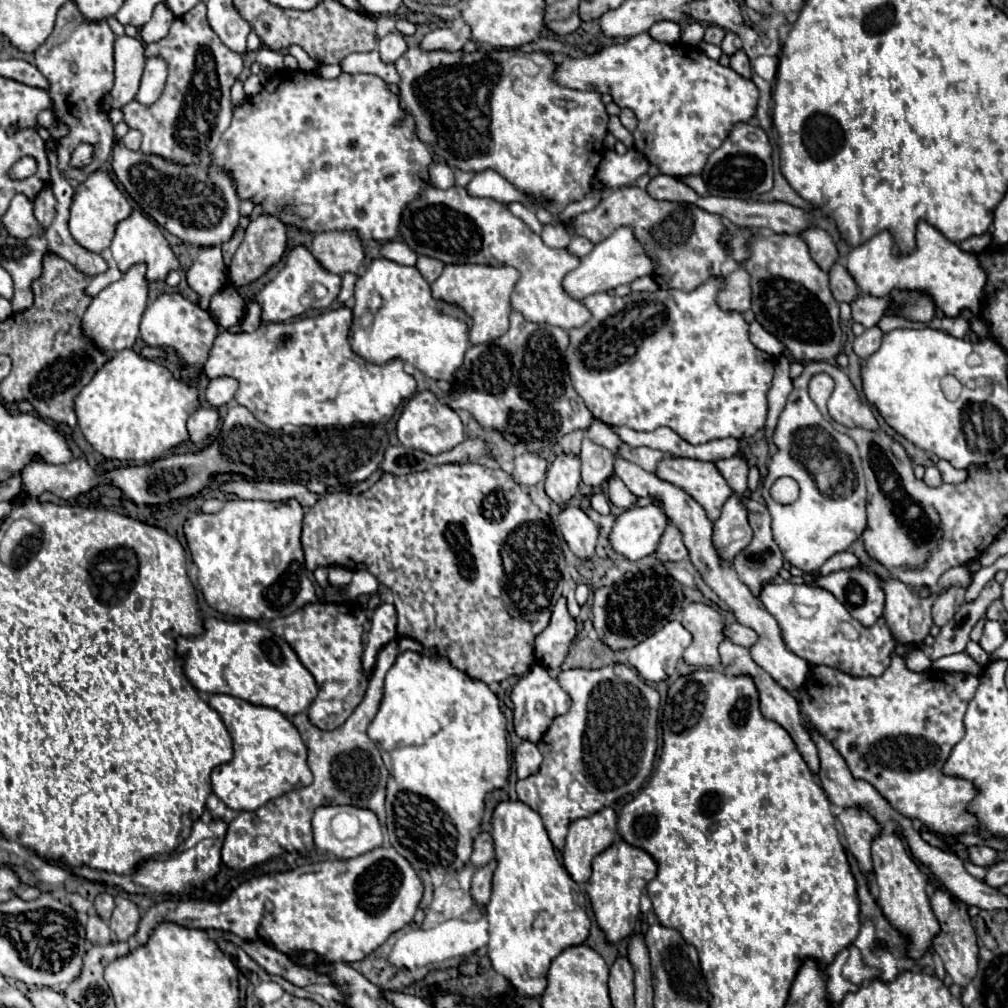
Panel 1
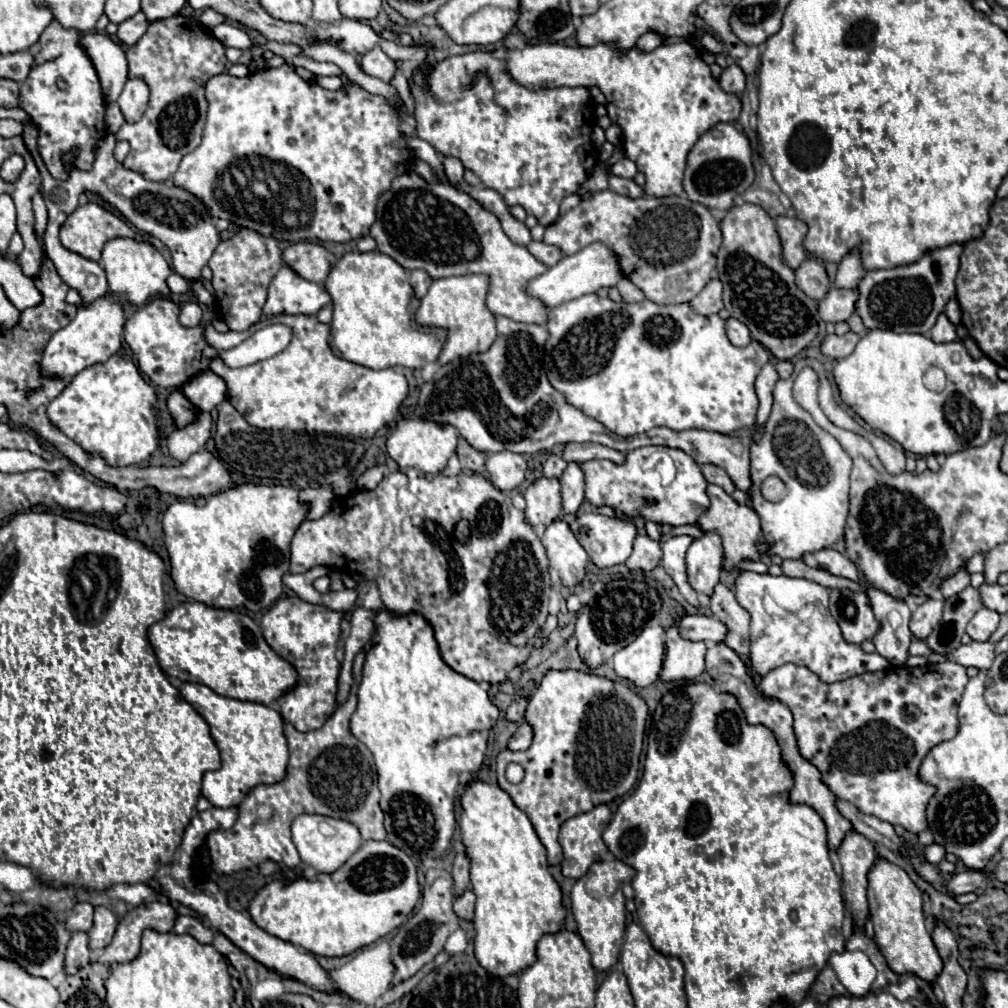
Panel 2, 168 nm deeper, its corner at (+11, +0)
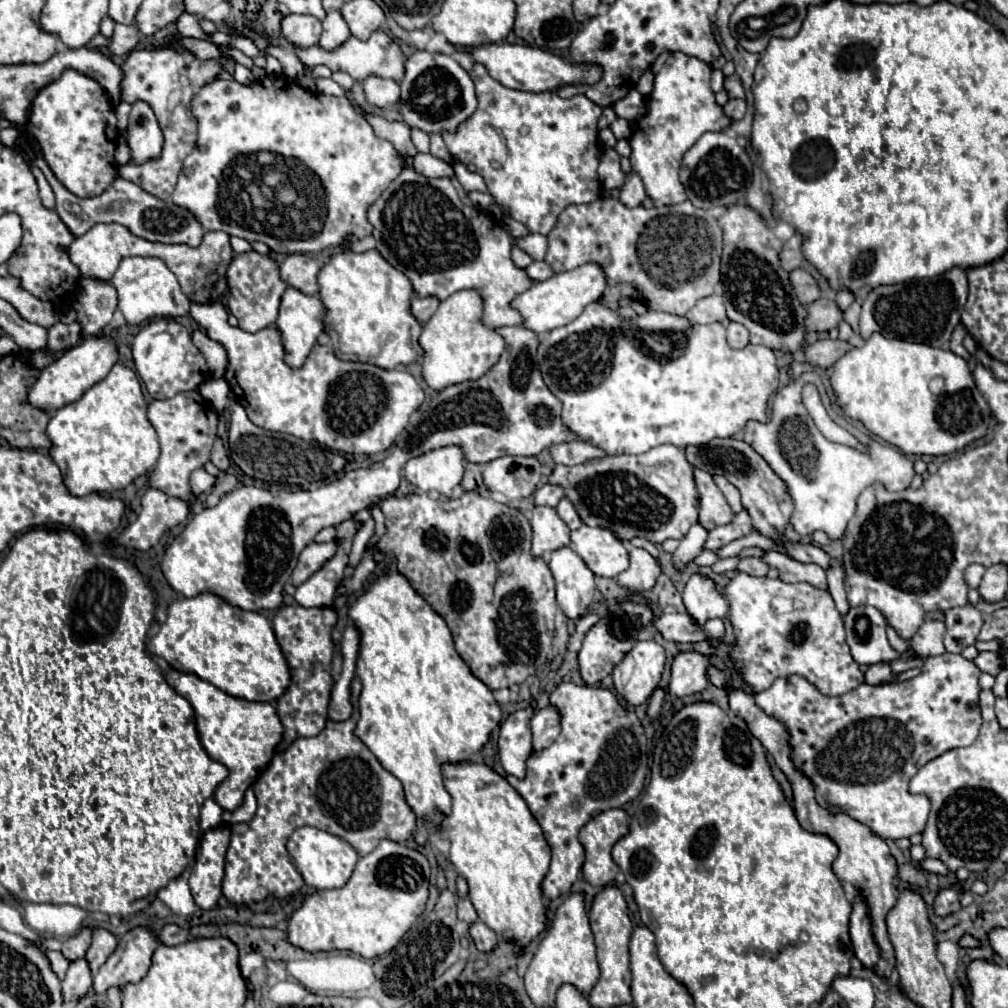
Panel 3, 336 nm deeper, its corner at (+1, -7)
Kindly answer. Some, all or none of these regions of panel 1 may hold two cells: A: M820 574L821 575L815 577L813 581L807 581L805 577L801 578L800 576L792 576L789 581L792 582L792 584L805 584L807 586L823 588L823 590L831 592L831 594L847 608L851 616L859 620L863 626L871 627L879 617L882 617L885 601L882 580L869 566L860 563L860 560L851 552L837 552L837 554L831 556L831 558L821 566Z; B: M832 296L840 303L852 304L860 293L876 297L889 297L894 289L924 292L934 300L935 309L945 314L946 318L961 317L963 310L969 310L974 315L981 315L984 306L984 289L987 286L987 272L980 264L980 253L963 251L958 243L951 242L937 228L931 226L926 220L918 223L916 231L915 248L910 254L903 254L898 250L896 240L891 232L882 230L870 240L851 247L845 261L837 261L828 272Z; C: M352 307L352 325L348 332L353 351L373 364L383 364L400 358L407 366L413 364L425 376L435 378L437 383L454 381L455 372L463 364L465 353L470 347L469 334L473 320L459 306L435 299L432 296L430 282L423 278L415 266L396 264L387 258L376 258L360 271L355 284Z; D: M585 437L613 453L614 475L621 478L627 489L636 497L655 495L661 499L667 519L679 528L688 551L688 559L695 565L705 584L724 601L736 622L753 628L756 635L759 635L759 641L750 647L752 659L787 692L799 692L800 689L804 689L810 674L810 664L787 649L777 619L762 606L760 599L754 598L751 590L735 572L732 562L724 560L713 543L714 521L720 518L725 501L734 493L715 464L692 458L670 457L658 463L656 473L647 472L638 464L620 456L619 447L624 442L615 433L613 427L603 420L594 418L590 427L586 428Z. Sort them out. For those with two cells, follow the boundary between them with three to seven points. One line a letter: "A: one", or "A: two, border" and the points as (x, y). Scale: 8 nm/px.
A: two, border (860, 563), (849, 568), (837, 569), (821, 575)
B: two, border (844, 261), (848, 273), (860, 292)
C: one
D: two, border (656, 472), (660, 478), (684, 489), (713, 521)

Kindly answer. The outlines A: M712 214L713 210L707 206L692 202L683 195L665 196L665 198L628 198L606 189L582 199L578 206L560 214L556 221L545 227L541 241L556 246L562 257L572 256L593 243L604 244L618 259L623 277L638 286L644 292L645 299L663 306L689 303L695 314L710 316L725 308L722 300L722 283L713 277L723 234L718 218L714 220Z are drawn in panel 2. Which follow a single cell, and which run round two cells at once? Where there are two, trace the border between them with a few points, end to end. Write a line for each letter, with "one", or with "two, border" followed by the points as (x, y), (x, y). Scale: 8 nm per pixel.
A: two, border (712, 276), (700, 290), (688, 302)

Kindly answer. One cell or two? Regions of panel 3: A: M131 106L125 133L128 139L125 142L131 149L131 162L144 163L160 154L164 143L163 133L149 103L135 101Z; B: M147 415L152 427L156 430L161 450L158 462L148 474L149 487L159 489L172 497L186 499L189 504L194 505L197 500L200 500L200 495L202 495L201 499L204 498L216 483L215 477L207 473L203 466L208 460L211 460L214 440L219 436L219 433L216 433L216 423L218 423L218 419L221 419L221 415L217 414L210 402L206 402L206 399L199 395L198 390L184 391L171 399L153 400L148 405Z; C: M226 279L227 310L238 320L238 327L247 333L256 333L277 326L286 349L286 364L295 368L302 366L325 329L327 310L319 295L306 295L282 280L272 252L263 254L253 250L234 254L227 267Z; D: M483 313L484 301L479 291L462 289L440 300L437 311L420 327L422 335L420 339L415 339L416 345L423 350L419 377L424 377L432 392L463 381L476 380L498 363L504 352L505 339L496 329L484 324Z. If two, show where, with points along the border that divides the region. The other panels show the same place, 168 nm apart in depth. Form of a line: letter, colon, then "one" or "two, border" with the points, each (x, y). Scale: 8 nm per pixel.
A: one
B: two, border (202, 468), (196, 468), (188, 478), (190, 492), (197, 499)
C: two, border (288, 285), (281, 294), (275, 325)
D: one

